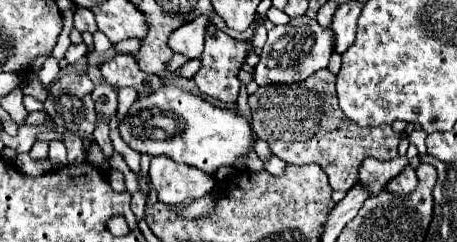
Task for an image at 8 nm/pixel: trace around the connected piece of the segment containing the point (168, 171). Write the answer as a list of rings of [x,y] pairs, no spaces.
[[[152,157],[150,181],[162,203],[182,203],[184,199],[198,199],[214,189],[214,177],[170,161],[168,157]]]

